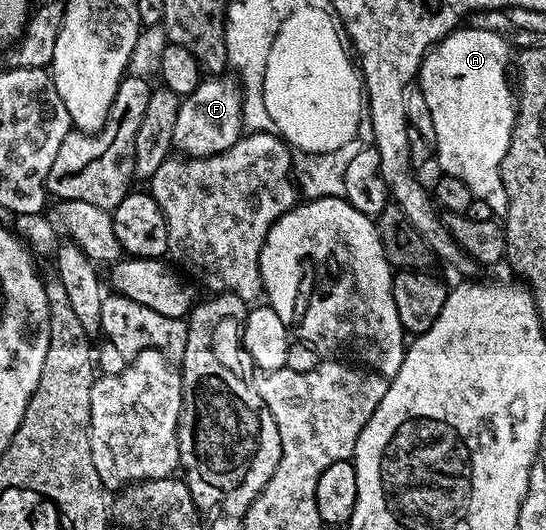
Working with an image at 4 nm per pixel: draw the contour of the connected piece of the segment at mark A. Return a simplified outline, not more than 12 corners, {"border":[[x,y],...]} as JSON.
{"border":[[457,28],[418,87],[443,173],[508,212],[510,46]]}

